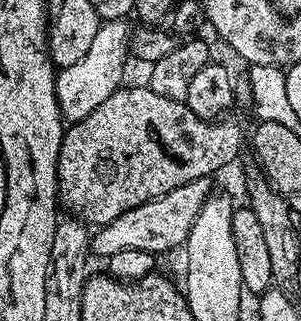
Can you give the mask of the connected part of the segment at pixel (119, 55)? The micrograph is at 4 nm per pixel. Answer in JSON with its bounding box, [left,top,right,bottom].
[55,19,131,123]

